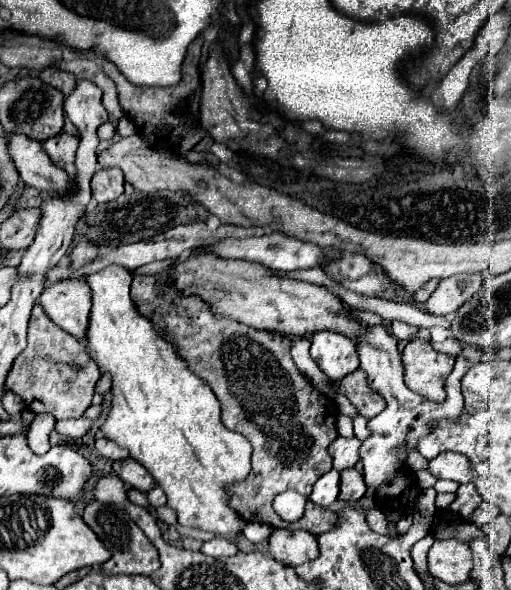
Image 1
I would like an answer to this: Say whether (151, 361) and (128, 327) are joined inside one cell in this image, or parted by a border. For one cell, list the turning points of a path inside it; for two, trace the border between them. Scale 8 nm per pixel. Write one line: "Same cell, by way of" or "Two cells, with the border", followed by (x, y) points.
Same cell, by way of (143, 341)

